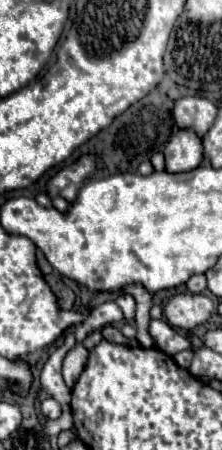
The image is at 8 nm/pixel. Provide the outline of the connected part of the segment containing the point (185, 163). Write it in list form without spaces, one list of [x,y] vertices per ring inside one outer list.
[[[179,130],[165,146],[167,150],[167,172],[187,172],[195,170],[195,166],[203,160],[201,138],[191,130]]]

